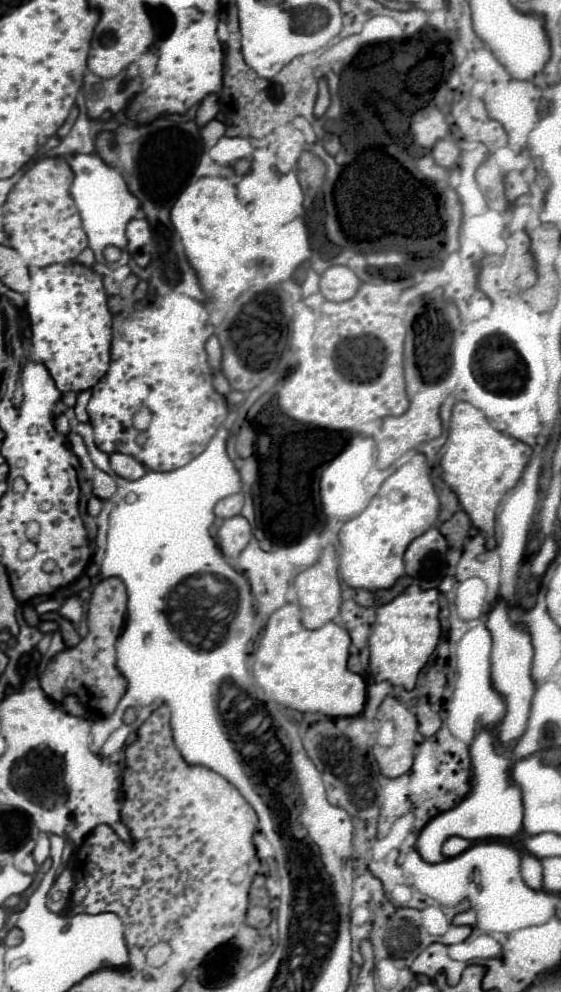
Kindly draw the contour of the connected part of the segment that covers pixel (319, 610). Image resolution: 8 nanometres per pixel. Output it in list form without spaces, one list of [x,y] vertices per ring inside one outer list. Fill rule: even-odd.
[[[329,545],[321,559],[301,571],[297,577],[295,577],[295,591],[297,591],[297,597],[299,597],[299,605],[301,605],[301,611],[303,611],[303,625],[305,627],[323,627],[323,623],[329,623],[337,617],[339,613],[339,607],[341,607],[341,583],[339,583],[339,567],[337,567],[337,553],[335,553],[335,547]]]

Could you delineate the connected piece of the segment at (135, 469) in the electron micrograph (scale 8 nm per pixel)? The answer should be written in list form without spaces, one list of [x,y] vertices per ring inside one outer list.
[[[111,453],[109,455],[111,461],[111,469],[123,477],[123,479],[141,479],[147,469],[143,463],[139,463],[137,459],[133,459],[131,455],[123,455],[123,453]]]

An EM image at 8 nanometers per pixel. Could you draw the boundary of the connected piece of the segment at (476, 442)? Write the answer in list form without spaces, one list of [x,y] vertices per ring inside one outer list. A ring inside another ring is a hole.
[[[459,401],[453,407],[449,437],[439,453],[439,467],[443,471],[443,477],[451,483],[459,505],[477,529],[485,533],[493,531],[497,505],[503,499],[503,495],[517,485],[529,457],[529,445],[493,429],[487,417],[471,403]]]

